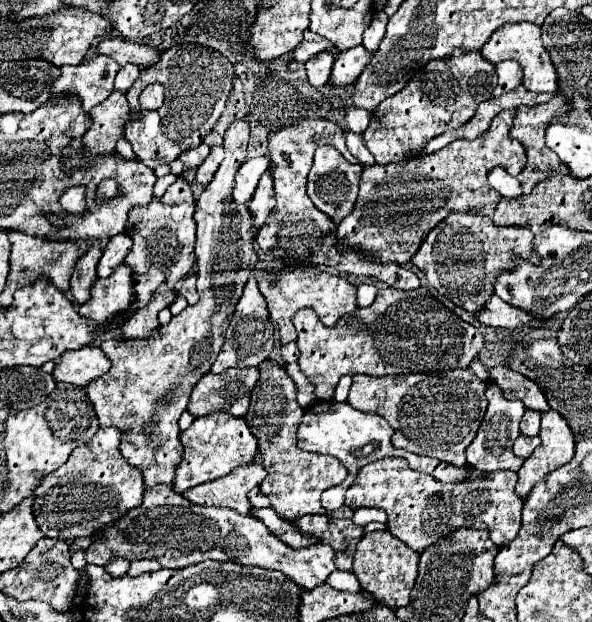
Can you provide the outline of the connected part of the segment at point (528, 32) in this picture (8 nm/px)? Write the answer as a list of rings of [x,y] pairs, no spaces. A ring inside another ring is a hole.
[[[507,24],[505,28],[499,28],[497,32],[493,32],[493,36],[489,38],[489,44],[485,44],[485,48],[481,48],[481,56],[485,60],[489,60],[491,64],[495,62],[503,62],[503,60],[517,60],[523,68],[523,86],[529,88],[531,92],[551,92],[555,94],[559,88],[559,80],[557,80],[557,70],[551,62],[549,52],[545,50],[543,42],[541,42],[541,26],[535,24]]]

